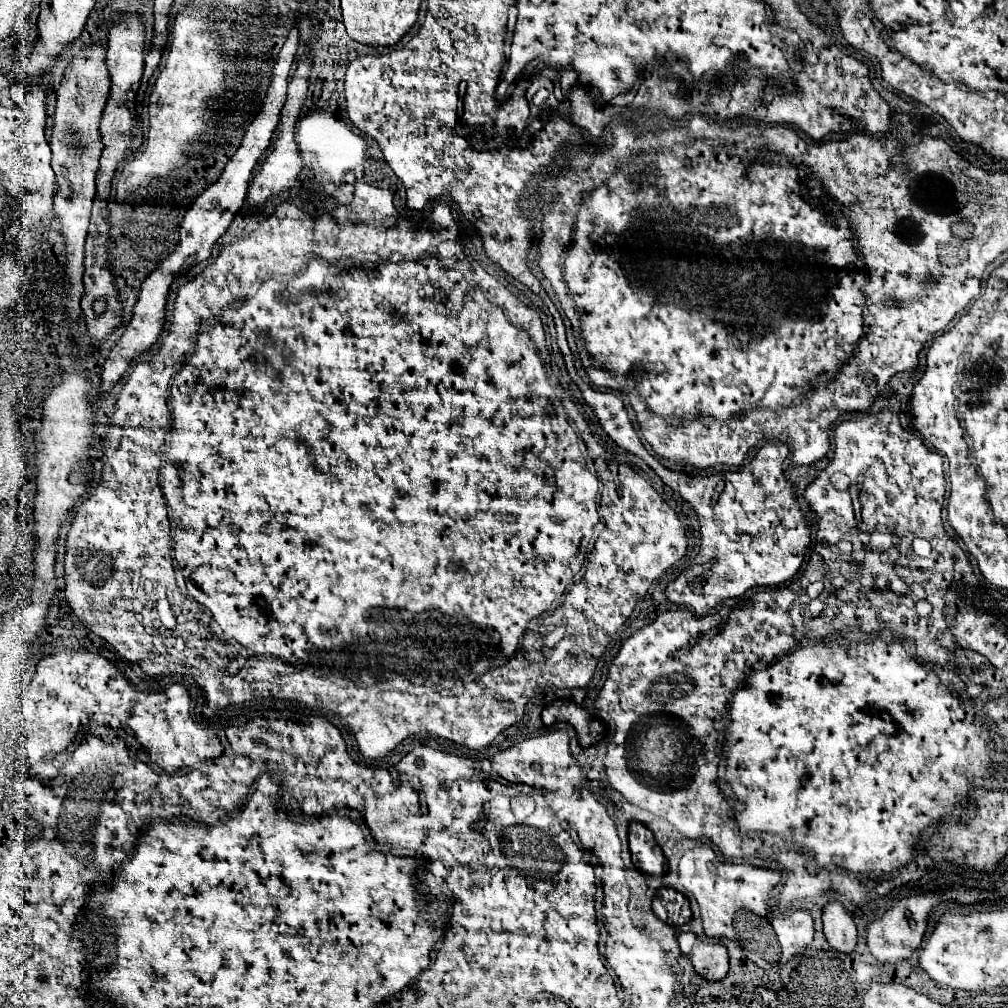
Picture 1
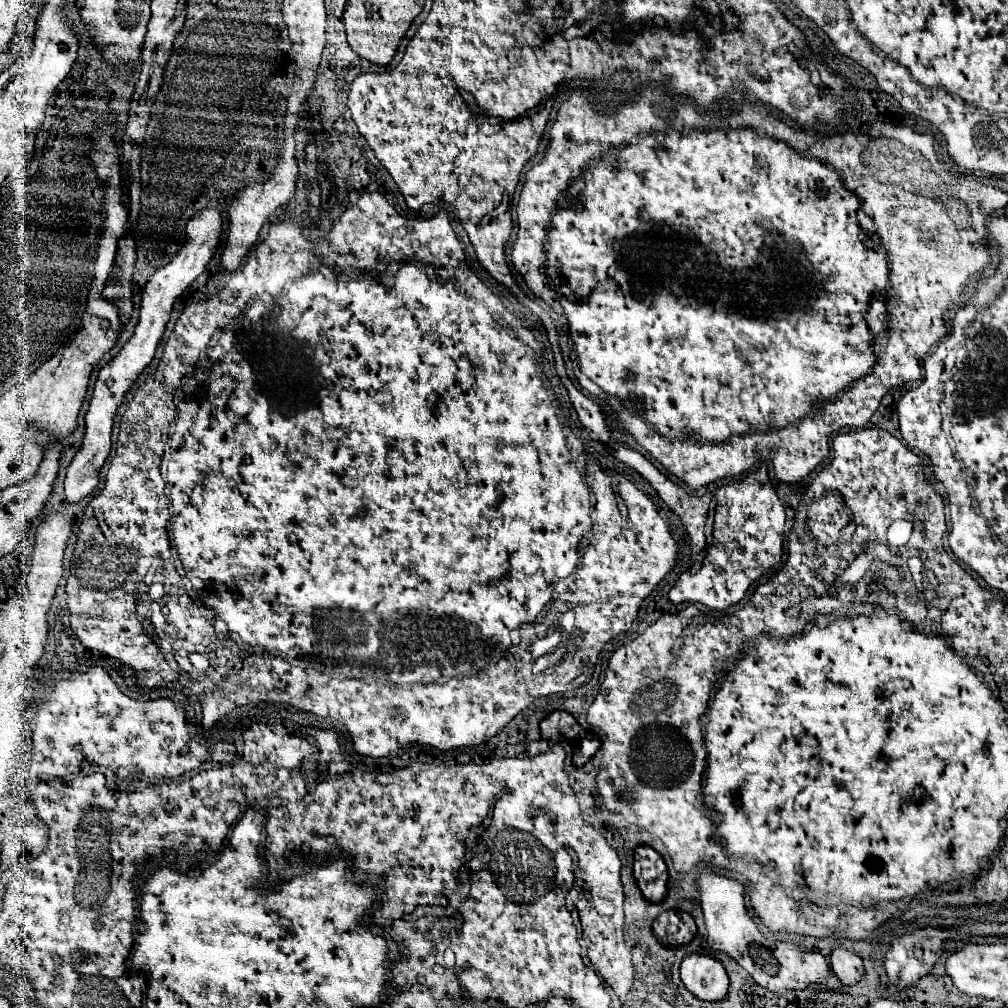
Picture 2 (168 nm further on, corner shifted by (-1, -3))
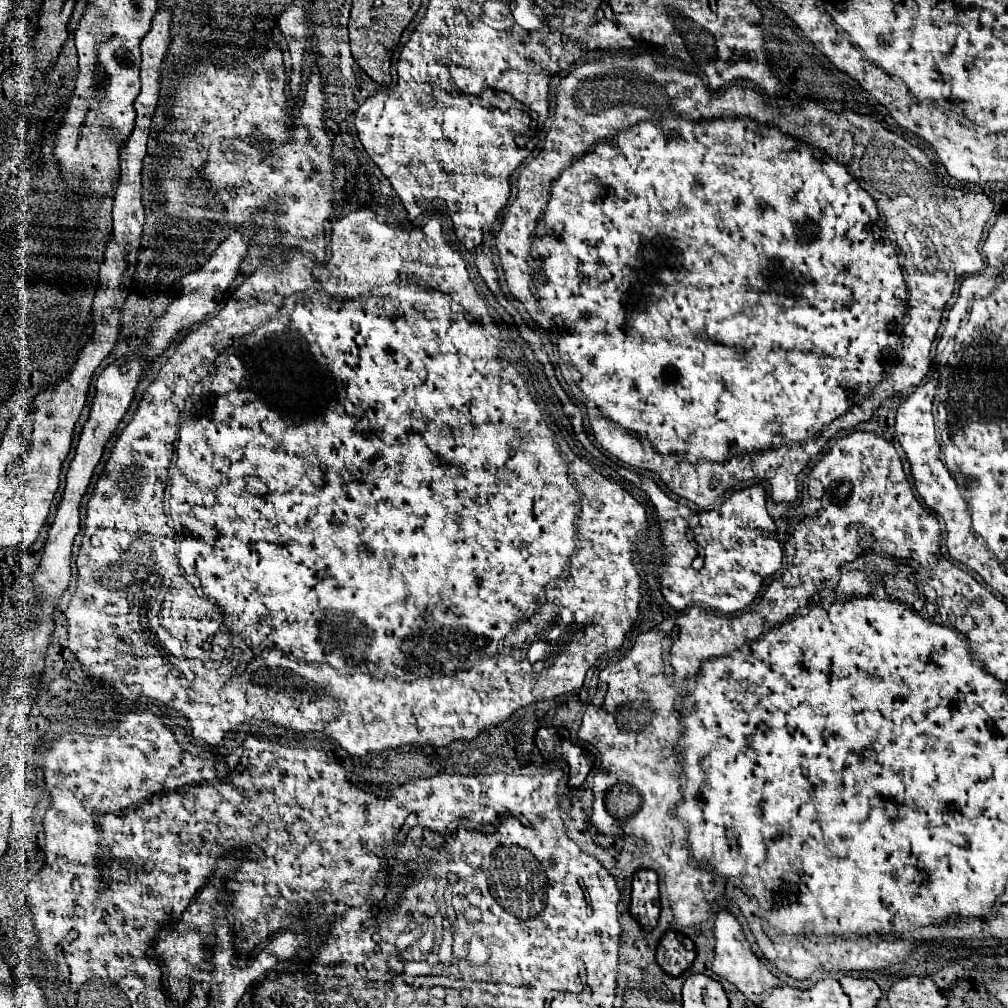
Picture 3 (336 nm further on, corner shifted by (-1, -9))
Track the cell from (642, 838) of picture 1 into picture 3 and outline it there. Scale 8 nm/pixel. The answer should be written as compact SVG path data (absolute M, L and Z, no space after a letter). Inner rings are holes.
M641 868L633 876L633 900L631 900L631 916L637 922L651 930L659 920L659 880L657 872L649 868Z

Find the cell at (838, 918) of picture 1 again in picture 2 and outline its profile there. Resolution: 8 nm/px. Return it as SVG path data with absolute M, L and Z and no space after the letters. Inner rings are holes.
M835 948L833 954L829 956L829 964L831 964L833 974L845 986L855 986L865 976L865 966L863 966L861 958L857 954L853 954L853 952Z

